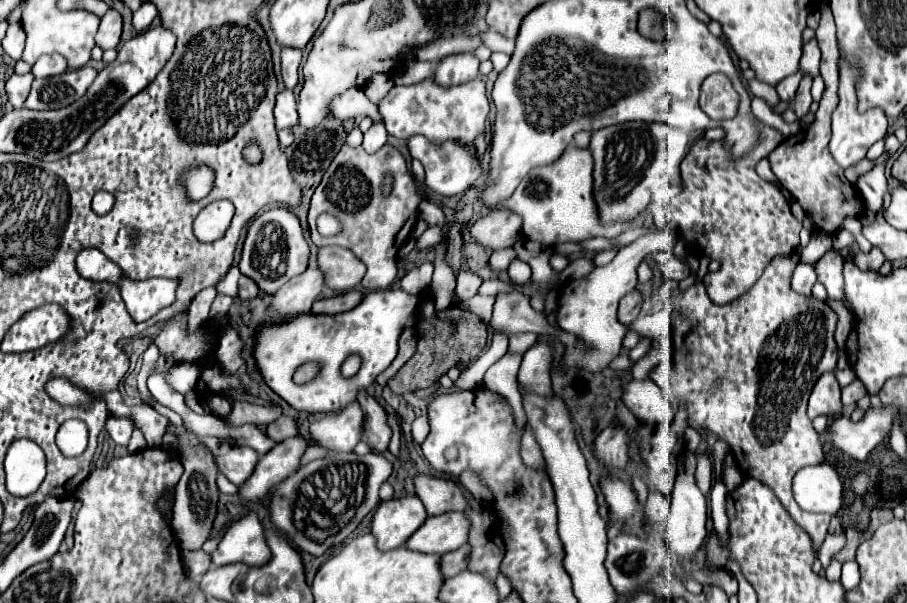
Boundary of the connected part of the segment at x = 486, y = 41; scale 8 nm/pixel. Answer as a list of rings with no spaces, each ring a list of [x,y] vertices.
[[[486,30],[486,32],[480,32],[478,36],[482,38],[482,44],[488,46],[490,50],[494,50],[494,52],[512,54],[512,50],[514,50],[514,40],[508,40],[508,38],[504,38],[502,34],[498,34],[498,32]]]

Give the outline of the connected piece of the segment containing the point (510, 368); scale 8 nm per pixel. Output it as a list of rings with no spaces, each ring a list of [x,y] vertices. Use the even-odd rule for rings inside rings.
[[[506,352],[484,374],[484,384],[488,388],[492,388],[494,392],[502,394],[510,402],[510,406],[514,410],[514,426],[516,428],[520,428],[520,426],[526,424],[524,404],[522,404],[522,398],[520,398],[518,388],[516,388],[516,372],[520,368],[520,362],[522,362],[522,354]]]

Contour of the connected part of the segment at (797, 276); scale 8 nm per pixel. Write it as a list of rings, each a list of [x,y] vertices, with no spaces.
[[[800,262],[794,270],[794,276],[792,276],[792,288],[800,294],[810,294],[812,286],[816,282],[816,270],[814,270],[814,264],[804,264]]]

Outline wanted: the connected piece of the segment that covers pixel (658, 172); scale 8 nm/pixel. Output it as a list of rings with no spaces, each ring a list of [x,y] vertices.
[[[624,122],[592,134],[590,152],[594,156],[594,198],[602,218],[636,218],[650,202],[660,176],[680,176],[680,164],[694,144],[694,136],[680,128],[656,122]]]

